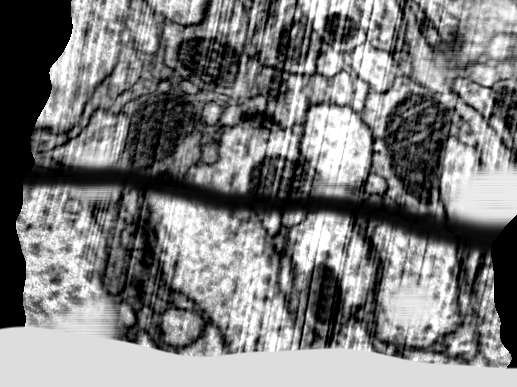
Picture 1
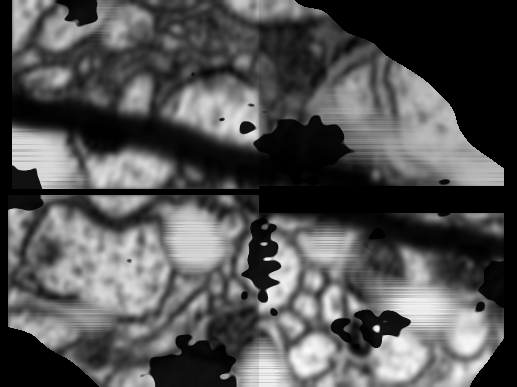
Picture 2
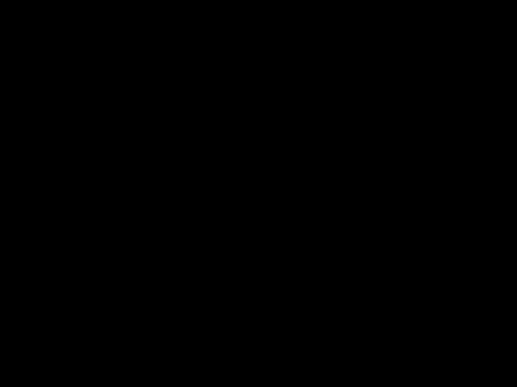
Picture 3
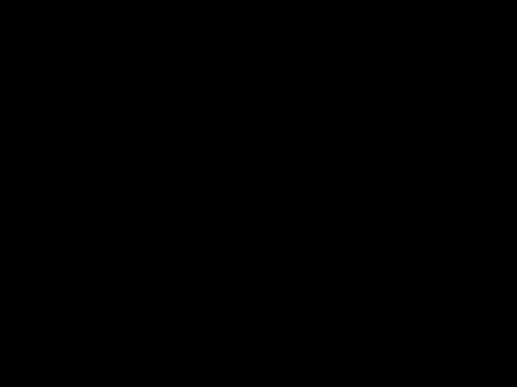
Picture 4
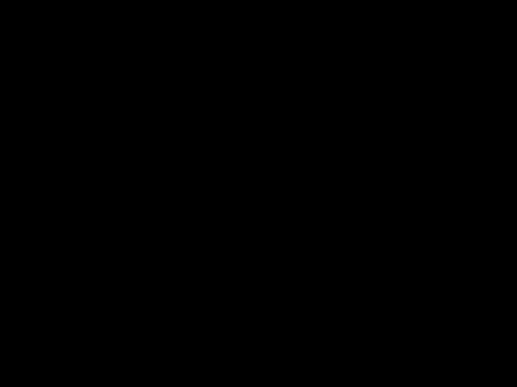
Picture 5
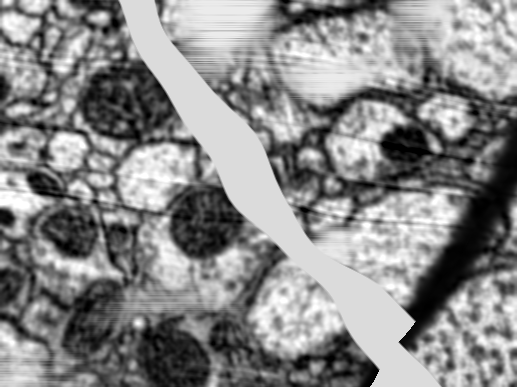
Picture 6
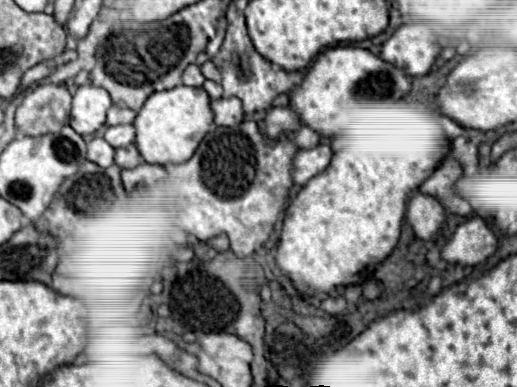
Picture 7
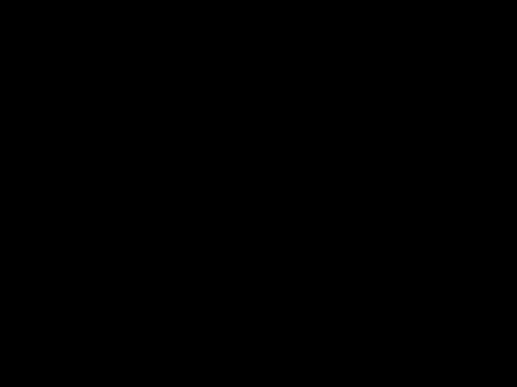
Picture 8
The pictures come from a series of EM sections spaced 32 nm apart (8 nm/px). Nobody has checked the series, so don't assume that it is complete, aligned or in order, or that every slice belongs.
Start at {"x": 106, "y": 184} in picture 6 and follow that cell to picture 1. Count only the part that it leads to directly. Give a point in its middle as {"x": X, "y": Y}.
{"x": 339, "y": 91}

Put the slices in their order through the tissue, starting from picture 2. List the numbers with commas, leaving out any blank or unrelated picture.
2, 6, 7, 1

